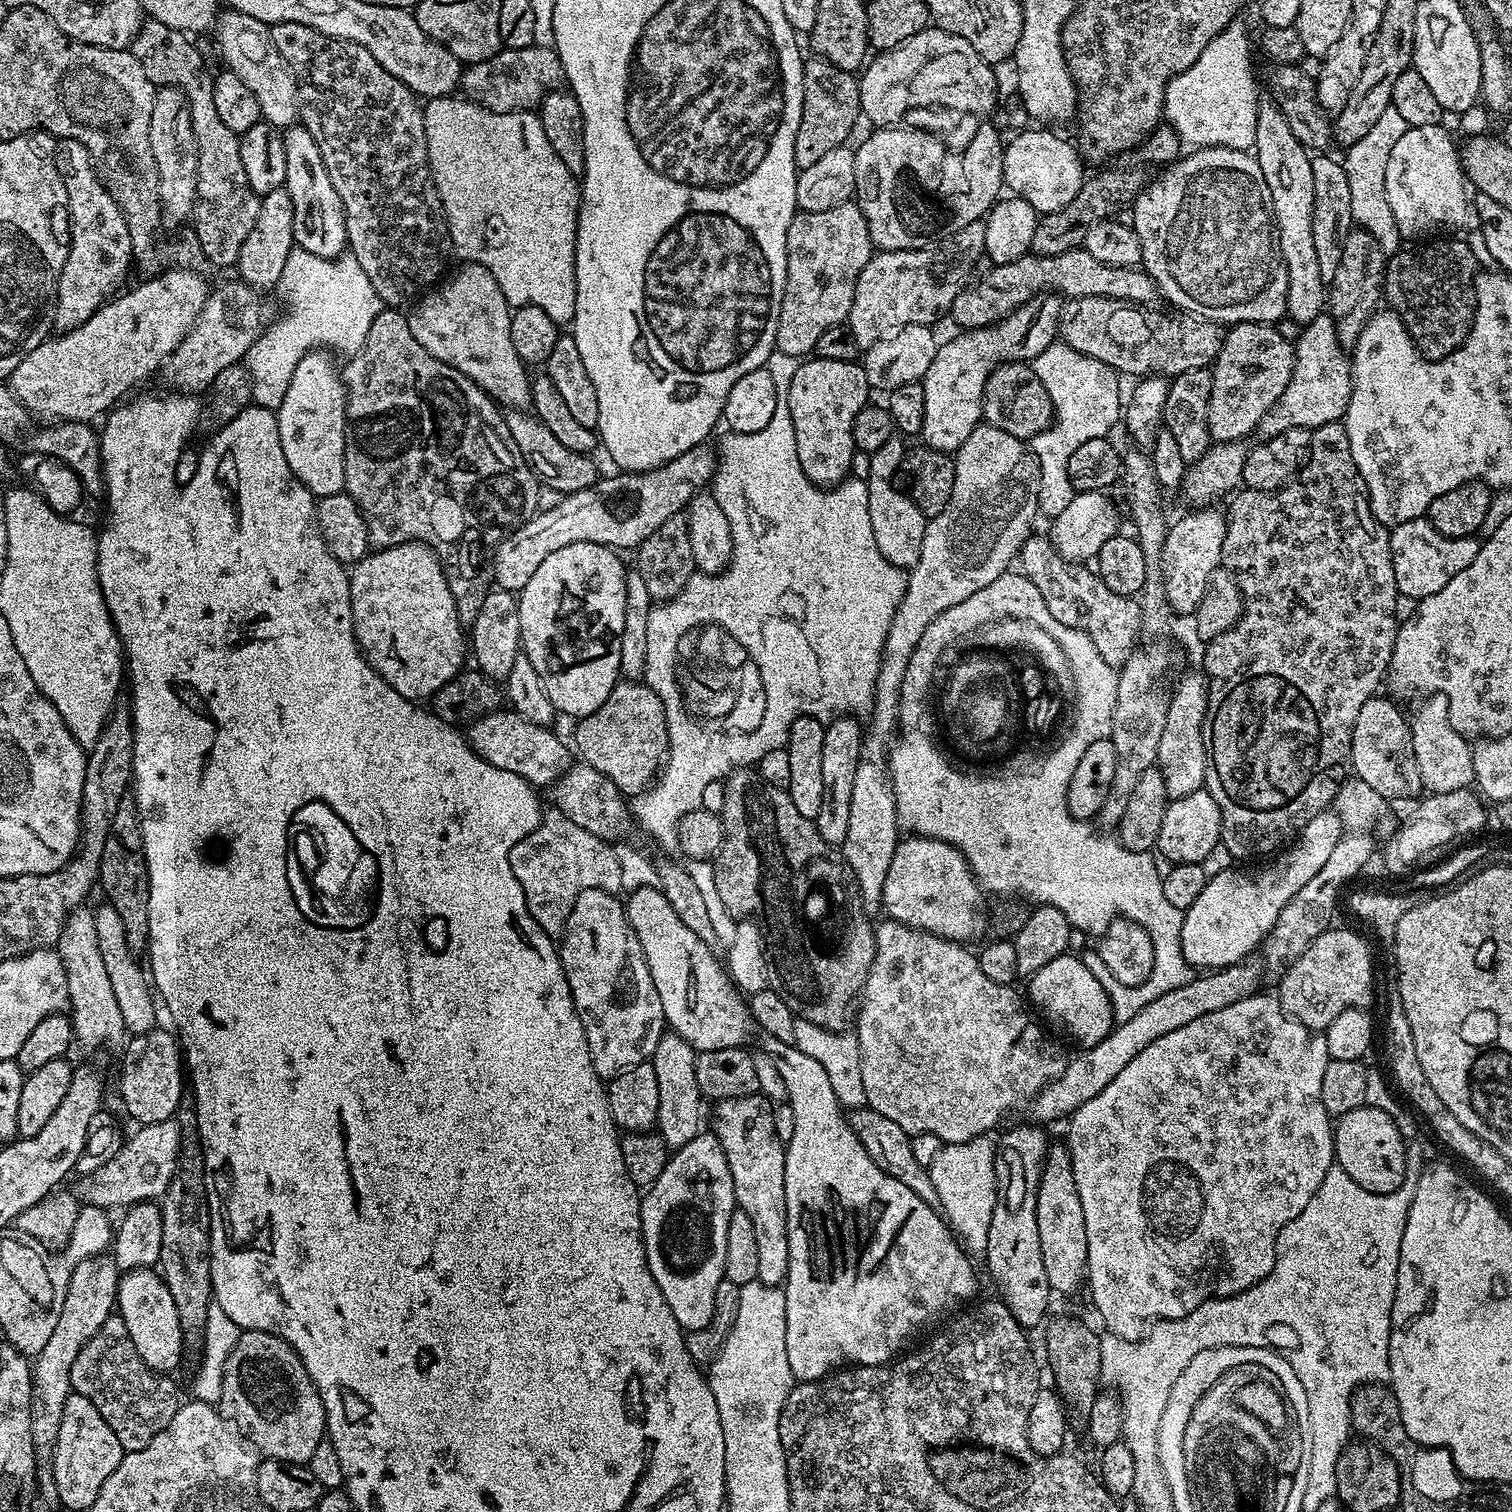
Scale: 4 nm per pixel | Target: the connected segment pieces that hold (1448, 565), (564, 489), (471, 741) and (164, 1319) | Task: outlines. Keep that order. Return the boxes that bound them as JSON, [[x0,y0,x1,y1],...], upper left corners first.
[[1388,518,1481,602],[503,410,598,494],[466,710,570,790],[116,1268,186,1374]]

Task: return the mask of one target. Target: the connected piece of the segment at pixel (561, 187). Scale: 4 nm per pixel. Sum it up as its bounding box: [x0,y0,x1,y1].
[423,95,580,326]

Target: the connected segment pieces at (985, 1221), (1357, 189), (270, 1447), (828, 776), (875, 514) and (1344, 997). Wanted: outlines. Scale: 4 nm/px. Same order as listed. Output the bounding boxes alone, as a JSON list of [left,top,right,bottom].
[[932,1135,996,1254],[1342,107,1408,254],[218,1331,326,1465],[815,714,865,845],[867,434,926,570],[1278,927,1372,1034]]

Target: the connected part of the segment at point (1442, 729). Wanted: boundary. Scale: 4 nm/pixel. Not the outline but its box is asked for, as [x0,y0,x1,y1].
[1408,694,1474,794]

